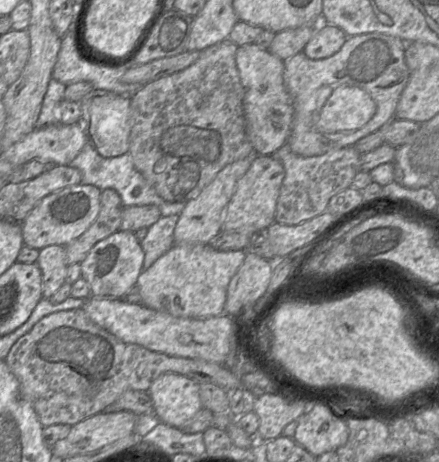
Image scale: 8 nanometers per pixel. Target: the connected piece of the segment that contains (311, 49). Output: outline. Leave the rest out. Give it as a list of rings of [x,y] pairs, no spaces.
[[[327,26],[315,31],[303,53],[313,60],[329,58],[341,49],[347,38],[348,36],[339,27]]]

